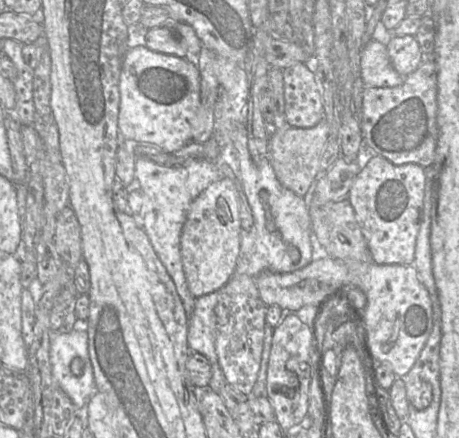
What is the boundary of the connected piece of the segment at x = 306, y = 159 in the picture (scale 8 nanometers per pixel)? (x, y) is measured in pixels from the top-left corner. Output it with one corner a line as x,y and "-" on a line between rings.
325,119
312,128
276,130
269,138
269,159
276,178
283,187
303,197
307,204
314,191
318,175
321,173
321,157
329,139
330,130

